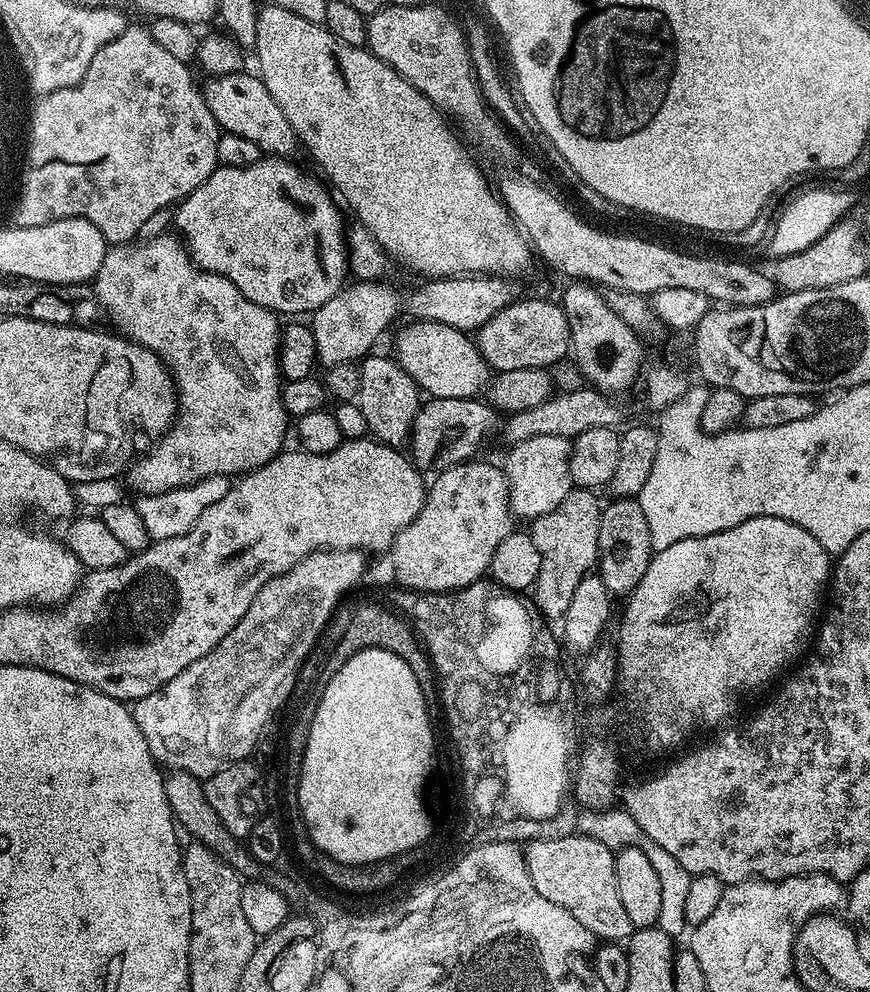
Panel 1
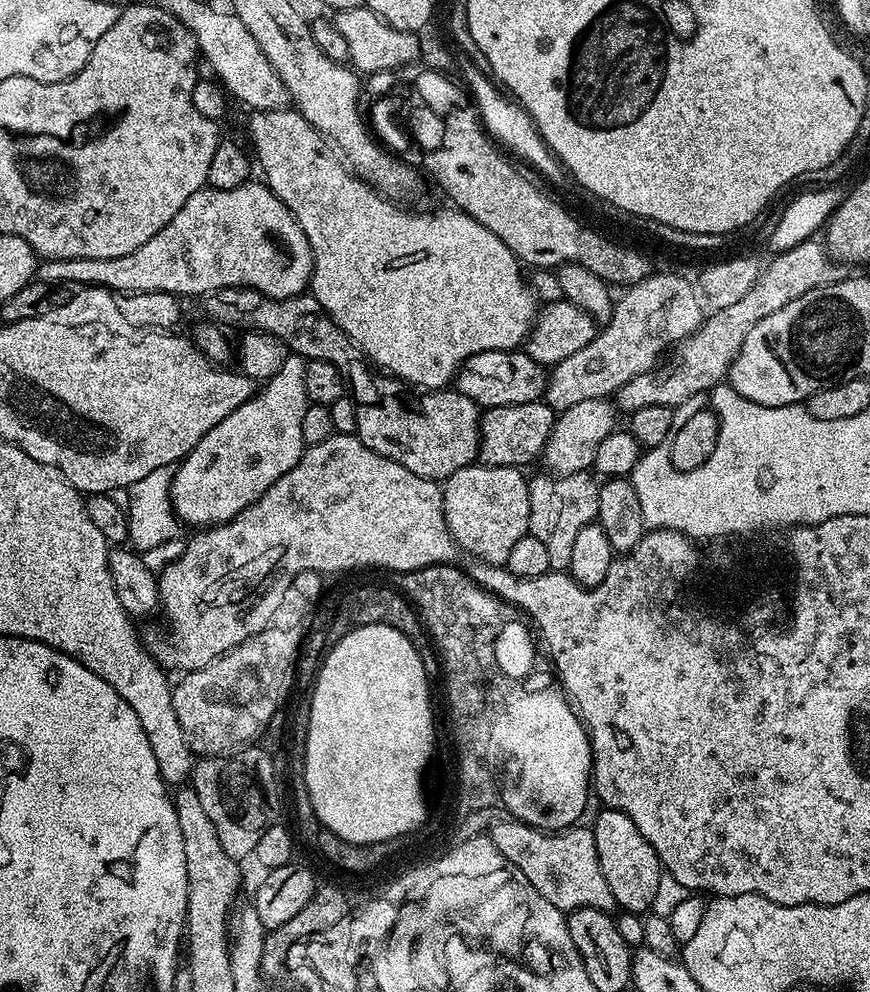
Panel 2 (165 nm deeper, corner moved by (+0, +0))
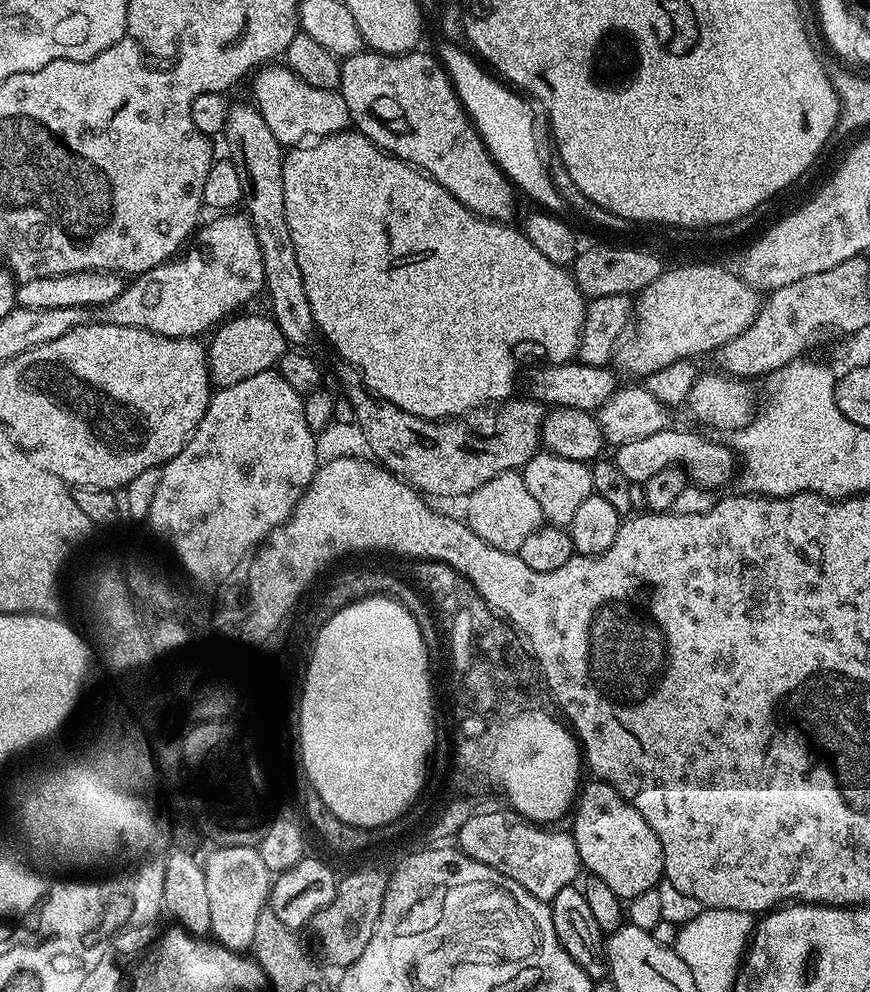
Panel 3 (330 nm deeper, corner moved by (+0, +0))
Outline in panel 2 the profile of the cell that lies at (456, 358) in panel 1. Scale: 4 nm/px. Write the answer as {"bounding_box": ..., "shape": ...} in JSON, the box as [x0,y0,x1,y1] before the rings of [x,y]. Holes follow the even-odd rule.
{"bounding_box":[454,350,546,409],"shape":[[[486,350],[482,354],[474,354],[464,361],[454,377],[455,391],[466,394],[481,409],[498,406],[518,406],[526,402],[534,402],[544,395],[546,383],[545,365],[534,362],[524,350]]]}

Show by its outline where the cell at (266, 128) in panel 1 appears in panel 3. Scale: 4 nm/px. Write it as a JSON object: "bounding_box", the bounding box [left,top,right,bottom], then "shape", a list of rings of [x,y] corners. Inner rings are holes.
{"bounding_box":[281,130,586,420],"shape":[[[355,130],[333,132],[315,142],[289,147],[283,153],[281,174],[282,188],[285,191],[286,223],[294,242],[294,253],[297,254],[298,267],[305,282],[306,297],[309,298],[315,327],[319,335],[324,335],[332,343],[333,350],[346,363],[353,364],[360,371],[359,379],[379,399],[388,400],[394,406],[427,420],[466,416],[485,406],[495,406],[507,401],[515,393],[512,391],[516,388],[516,371],[523,364],[567,364],[579,353],[586,297],[576,285],[571,271],[544,257],[538,246],[526,239],[519,227],[511,228],[511,223],[476,216],[437,180],[425,176],[407,160],[383,152],[379,146],[372,144]]]}

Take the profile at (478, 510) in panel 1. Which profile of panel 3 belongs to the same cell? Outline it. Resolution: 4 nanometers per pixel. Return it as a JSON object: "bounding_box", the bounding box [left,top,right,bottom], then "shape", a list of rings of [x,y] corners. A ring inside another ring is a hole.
{"bounding_box":[466,471,544,553],"shape":[[[519,471],[503,472],[490,482],[478,486],[472,495],[467,497],[468,516],[466,523],[469,528],[482,538],[482,542],[490,542],[490,546],[498,546],[498,550],[519,553],[522,542],[534,534],[544,523],[542,506],[534,499],[534,494],[526,490],[526,482]]]}

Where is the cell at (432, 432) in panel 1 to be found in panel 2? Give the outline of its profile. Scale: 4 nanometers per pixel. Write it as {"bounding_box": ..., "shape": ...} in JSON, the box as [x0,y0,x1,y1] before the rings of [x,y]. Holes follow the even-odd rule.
{"bounding_box":[479,399,557,469],"shape":[[[543,399],[518,406],[498,406],[487,409],[480,418],[479,463],[523,469],[524,464],[534,459],[537,461],[550,438],[550,430],[554,426],[557,415],[556,409],[545,404]]]}

